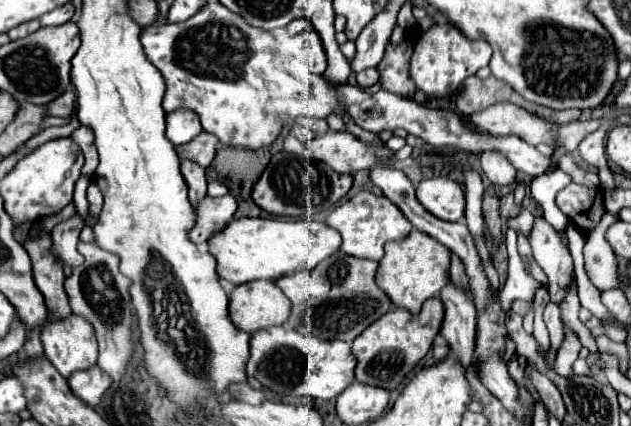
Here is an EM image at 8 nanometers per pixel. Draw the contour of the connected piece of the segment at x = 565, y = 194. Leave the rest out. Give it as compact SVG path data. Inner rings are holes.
M568 184L566 188L562 188L556 194L556 206L584 234L592 232L600 222L600 218L606 214L602 190L580 186L580 184Z

